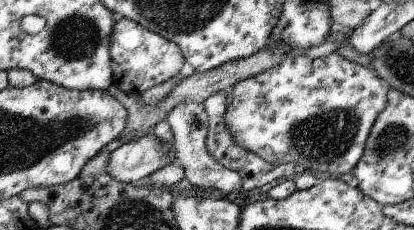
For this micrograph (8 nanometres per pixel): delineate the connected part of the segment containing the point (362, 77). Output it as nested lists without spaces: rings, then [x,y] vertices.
[[[338,53],[317,59],[285,58],[270,70],[237,83],[228,92],[225,124],[241,148],[261,156],[269,164],[295,162],[297,167],[317,175],[352,173],[363,156],[369,132],[388,100],[388,86],[371,67],[345,60]]]

